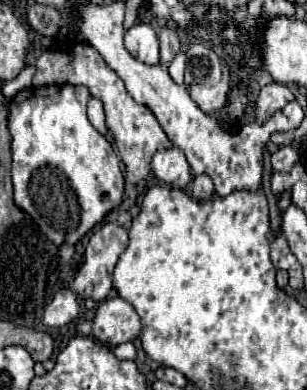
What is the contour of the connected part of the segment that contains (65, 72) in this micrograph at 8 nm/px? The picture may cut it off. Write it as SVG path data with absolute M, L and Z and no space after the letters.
M73 46L71 52L59 52L59 50L47 50L37 60L37 72L33 76L33 86L45 86L45 84L81 84L87 86L93 96L97 96L105 106L105 118L107 128L115 140L115 146L119 148L121 160L125 164L127 182L141 184L145 182L147 174L151 172L151 158L155 152L171 148L173 144L165 136L163 128L159 126L157 118L145 104L137 104L129 92L125 90L123 80L107 66L107 62L101 58L101 54L93 46Z

